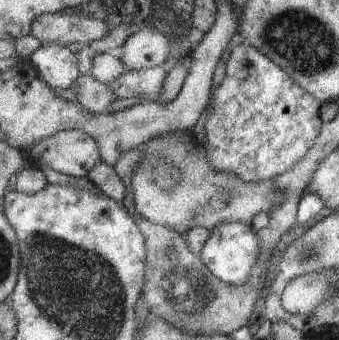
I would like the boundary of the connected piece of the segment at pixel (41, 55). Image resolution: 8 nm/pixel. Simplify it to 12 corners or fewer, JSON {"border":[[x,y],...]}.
{"border":[[42,44],[29,56],[49,87],[82,76],[74,48]]}

